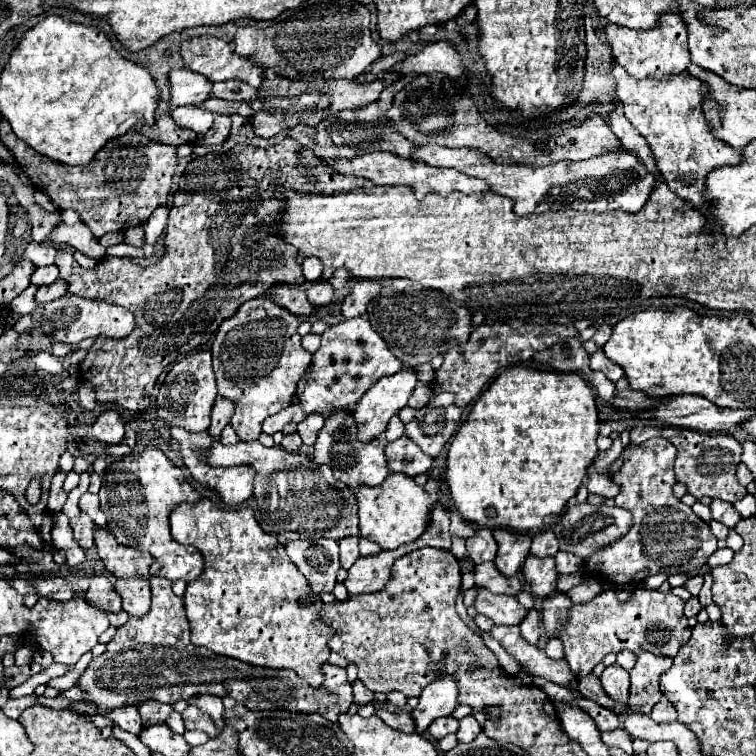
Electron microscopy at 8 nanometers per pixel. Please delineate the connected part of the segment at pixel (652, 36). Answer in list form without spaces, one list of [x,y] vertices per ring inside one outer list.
[[[665,13],[659,17],[659,25],[655,29],[639,31],[639,29],[627,29],[619,25],[607,25],[607,43],[613,51],[613,59],[625,67],[625,71],[633,77],[663,77],[667,73],[683,73],[687,65],[691,63],[689,49],[687,49],[687,27],[683,25],[683,19],[679,13]]]

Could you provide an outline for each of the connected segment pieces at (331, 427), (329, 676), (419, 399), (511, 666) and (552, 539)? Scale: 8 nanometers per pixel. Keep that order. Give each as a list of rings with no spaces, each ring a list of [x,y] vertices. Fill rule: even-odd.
[[[333,413],[329,419],[325,419],[325,427],[319,431],[319,437],[313,449],[315,449],[313,461],[329,465],[333,469],[333,477],[337,481],[343,481],[343,485],[347,485],[351,491],[355,491],[361,485],[367,485],[367,487],[381,485],[389,475],[385,455],[383,455],[385,445],[379,439],[371,443],[361,443],[355,433],[353,415],[349,413]]]
[[[153,577],[151,593],[151,613],[141,619],[131,617],[127,625],[119,627],[113,639],[107,643],[105,653],[95,657],[79,679],[79,687],[87,691],[85,701],[95,703],[101,711],[123,705],[139,705],[149,699],[175,703],[201,693],[233,697],[237,703],[243,703],[253,711],[285,709],[295,713],[319,713],[333,723],[337,723],[341,713],[349,711],[353,703],[353,689],[347,681],[345,669],[333,667],[329,663],[323,665],[327,687],[313,689],[293,671],[253,667],[243,661],[215,655],[213,651],[195,647],[191,643],[183,599],[171,591],[169,579]]]
[[[419,381],[417,387],[415,387],[415,391],[409,397],[409,405],[413,409],[421,409],[421,407],[425,407],[429,403],[429,399],[431,399],[431,385]]]
[[[489,632],[482,633],[482,639],[484,644],[495,654],[497,657],[499,666],[504,669],[504,671],[511,675],[515,676],[521,670],[520,665],[517,661],[511,657],[500,645],[500,643],[494,639]]]
[[[541,531],[533,537],[531,543],[531,555],[535,557],[553,557],[559,551],[559,543],[553,531]]]

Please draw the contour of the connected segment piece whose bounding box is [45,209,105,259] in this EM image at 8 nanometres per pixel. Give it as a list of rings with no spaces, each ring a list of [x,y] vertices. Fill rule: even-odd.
[[[65,209],[59,213],[59,223],[49,233],[45,243],[73,247],[93,259],[101,259],[105,255],[105,247],[93,237],[89,227],[79,219],[79,213],[73,209]]]

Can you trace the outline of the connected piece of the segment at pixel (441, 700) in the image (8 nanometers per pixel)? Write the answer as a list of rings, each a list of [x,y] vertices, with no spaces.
[[[443,677],[439,681],[429,683],[419,697],[419,705],[411,711],[415,731],[425,733],[427,727],[437,717],[451,715],[455,707],[457,707],[457,685],[451,677]]]

